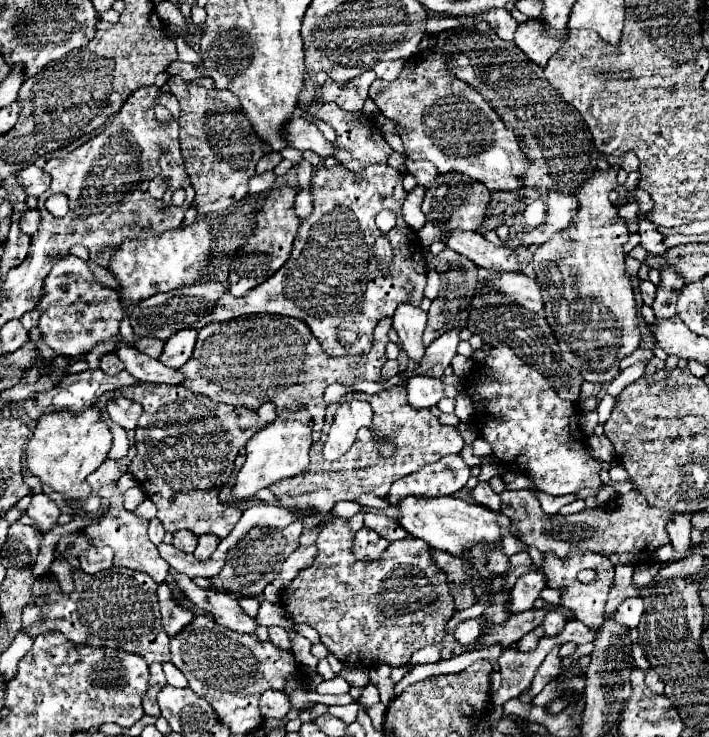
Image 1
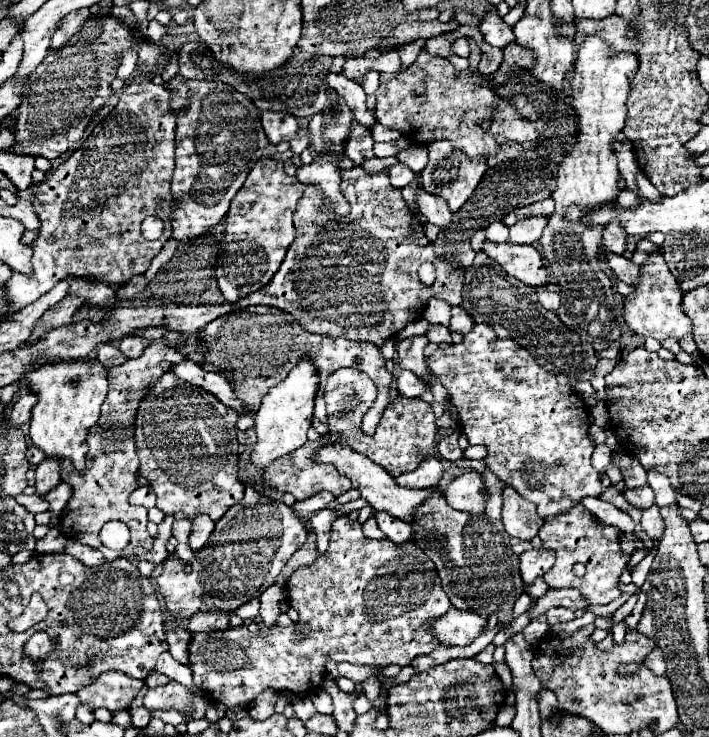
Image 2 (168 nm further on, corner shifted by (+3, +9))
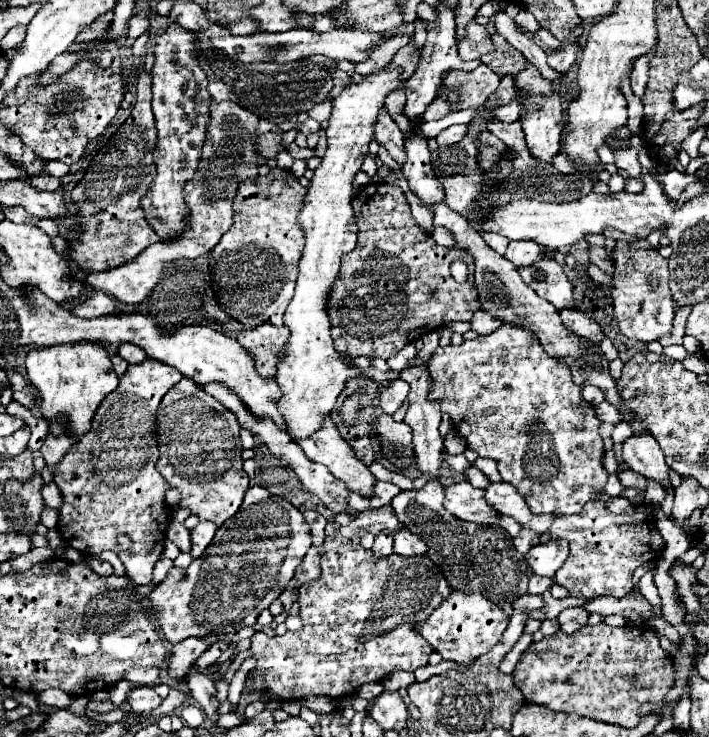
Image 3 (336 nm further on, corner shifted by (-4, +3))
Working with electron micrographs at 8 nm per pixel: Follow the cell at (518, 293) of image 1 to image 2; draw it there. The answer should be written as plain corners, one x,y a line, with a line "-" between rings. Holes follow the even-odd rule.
547,283
547,287
537,287
535,291
537,291
537,299
543,307
547,307
549,311
557,311
561,297
559,297
559,289
555,287
555,283

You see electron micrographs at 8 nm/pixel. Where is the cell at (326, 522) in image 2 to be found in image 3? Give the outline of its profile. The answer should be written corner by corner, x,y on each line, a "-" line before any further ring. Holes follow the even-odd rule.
386,505
386,507
374,509
374,511
368,509
368,511
358,513
358,517
356,517
350,525
346,525
346,527
338,525
336,521
330,521
330,523
326,525
326,535
328,535
328,537
338,537
338,535
342,535
342,537
348,537
348,539
350,539
350,537
358,535
362,529
378,535
378,533
382,533
384,529
390,529
392,533
398,533
398,529
404,529
404,527
402,527
402,523
398,521
398,517
394,515
392,507

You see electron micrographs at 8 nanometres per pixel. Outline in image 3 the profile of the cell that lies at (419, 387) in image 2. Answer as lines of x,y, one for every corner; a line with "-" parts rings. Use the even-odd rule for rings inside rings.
396,379
390,385
382,387
382,391
380,391
380,409
384,413
392,415
402,405
408,391
410,391
410,385
406,381
402,381
402,379

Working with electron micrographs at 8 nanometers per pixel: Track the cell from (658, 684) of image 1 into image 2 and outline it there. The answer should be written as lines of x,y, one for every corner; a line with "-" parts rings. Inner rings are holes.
655,647
652,652
646,657
644,665
649,668
656,675
663,675
666,672
665,655

